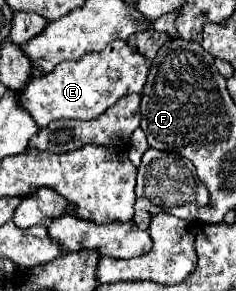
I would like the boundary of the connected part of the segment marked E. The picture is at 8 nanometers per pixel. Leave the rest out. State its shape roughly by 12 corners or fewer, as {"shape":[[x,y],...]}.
{"shape":[[127,41],[37,75],[21,105],[47,127],[93,119],[141,93]]}

